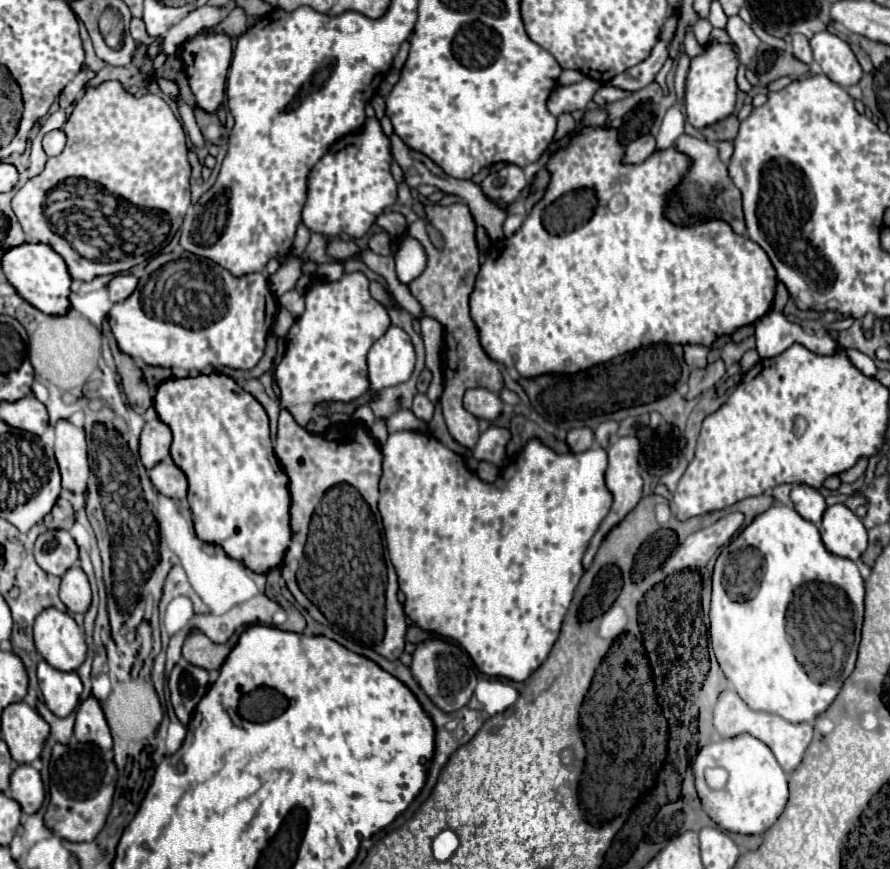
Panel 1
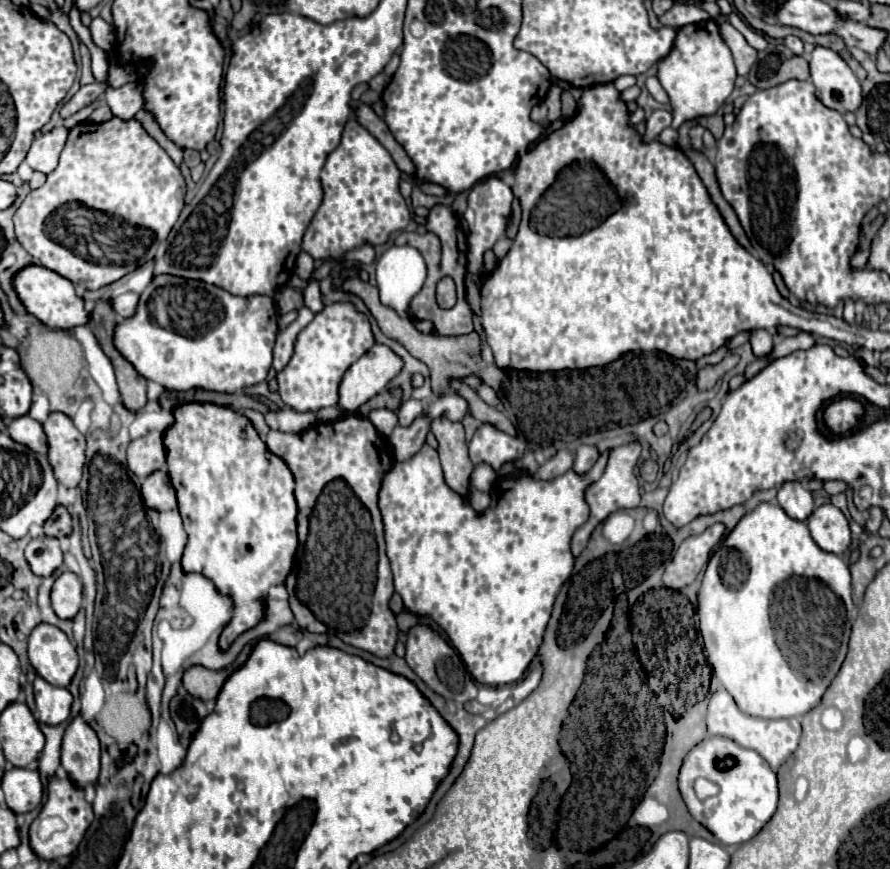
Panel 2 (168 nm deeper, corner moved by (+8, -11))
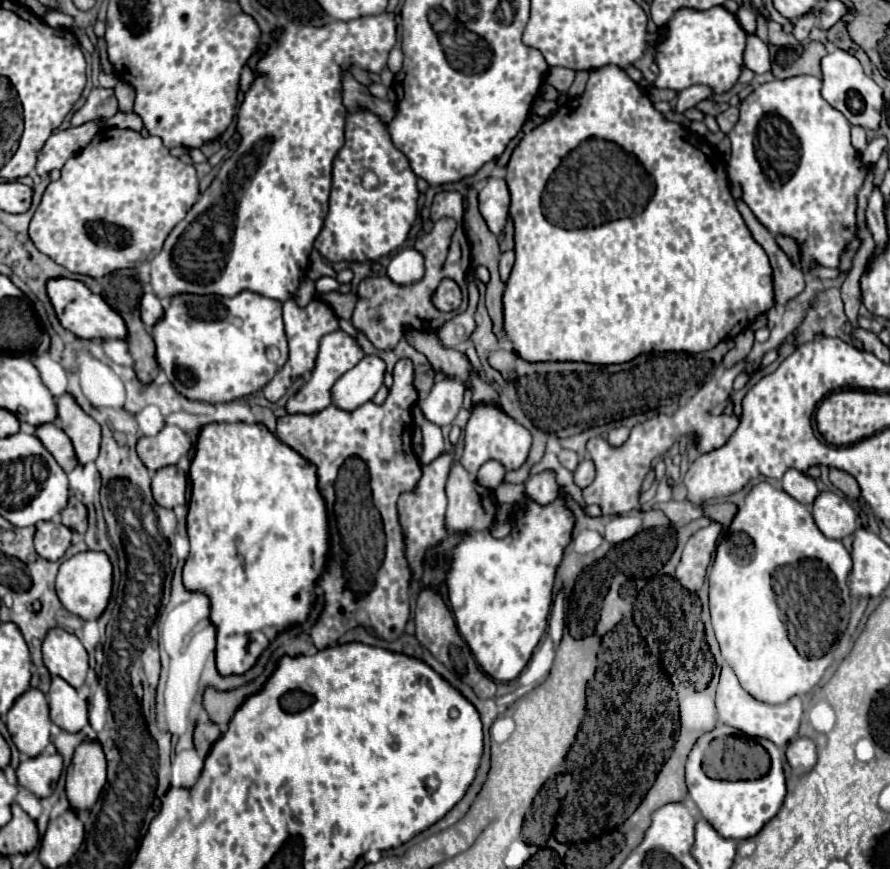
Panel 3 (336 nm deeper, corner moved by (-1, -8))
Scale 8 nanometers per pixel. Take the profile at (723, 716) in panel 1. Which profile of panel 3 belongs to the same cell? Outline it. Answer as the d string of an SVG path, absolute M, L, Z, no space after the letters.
M724 666L720 674L720 684L716 690L716 708L718 708L718 722L732 726L740 730L742 734L750 738L764 738L774 742L778 748L786 748L788 742L798 738L798 728L802 722L802 700L796 696L794 700L788 700L786 704L762 704L754 700L738 682L732 668Z

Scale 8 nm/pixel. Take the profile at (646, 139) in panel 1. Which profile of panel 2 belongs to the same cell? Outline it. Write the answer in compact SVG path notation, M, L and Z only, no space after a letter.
M661 109L661 111L653 111L653 115L647 119L647 131L643 135L645 141L653 141L659 137L659 133L671 125L671 113Z

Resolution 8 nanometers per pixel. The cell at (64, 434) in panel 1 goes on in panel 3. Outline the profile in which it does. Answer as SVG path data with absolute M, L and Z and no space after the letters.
M64 394L56 400L58 406L58 426L72 440L76 458L80 466L94 462L100 448L100 426L92 420L70 394Z

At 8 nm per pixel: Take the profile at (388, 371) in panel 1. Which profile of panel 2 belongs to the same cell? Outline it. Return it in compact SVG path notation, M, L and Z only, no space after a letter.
M373 345L359 361L355 361L339 383L339 407L357 411L375 397L403 367L403 361L385 345Z

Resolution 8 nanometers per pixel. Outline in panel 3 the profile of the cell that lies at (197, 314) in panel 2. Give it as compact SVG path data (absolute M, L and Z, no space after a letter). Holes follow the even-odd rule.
M244 290L232 298L218 294L176 294L170 298L168 308L164 310L164 318L152 326L150 336L156 344L156 362L172 386L190 400L196 398L210 404L230 402L234 398L262 390L288 360L282 302L250 290ZM272 348L278 352L276 360L270 360L268 356Z

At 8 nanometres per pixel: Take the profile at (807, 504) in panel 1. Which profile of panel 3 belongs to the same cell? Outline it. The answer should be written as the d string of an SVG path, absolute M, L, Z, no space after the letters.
M788 470L782 476L782 488L800 504L812 506L816 496L818 496L818 488L814 478L810 478L808 474L800 472L800 470Z

